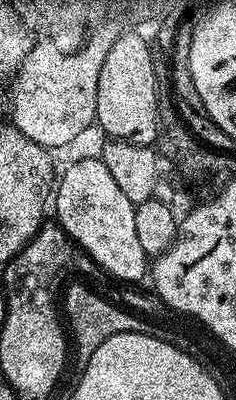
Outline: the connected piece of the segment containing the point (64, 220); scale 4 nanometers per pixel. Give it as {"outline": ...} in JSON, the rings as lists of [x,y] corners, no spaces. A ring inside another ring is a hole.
{"outline":[[[103,158],[80,159],[70,164],[58,183],[59,179],[54,187],[54,219],[72,238],[73,244],[79,250],[81,247],[106,274],[124,283],[136,283],[143,275],[145,278],[150,271],[150,257],[142,249],[134,230],[136,204],[114,182]]]}

